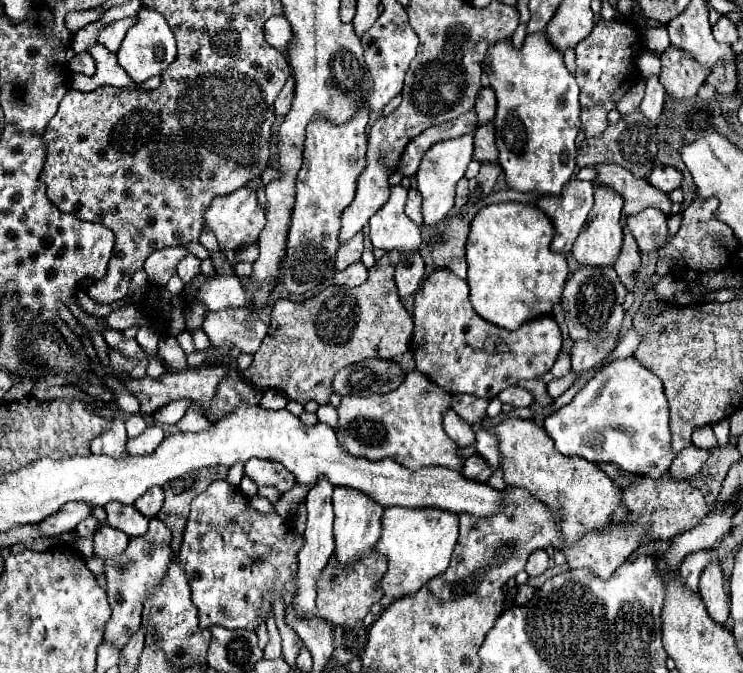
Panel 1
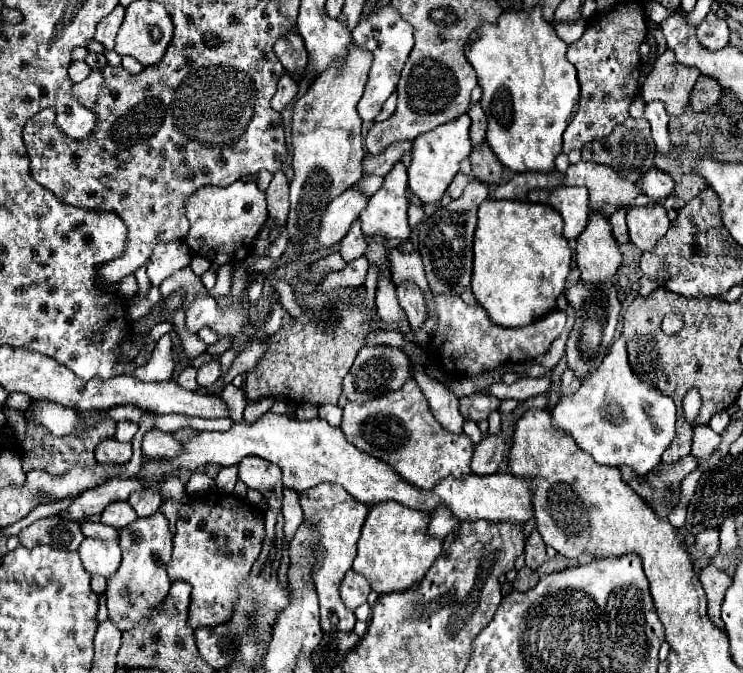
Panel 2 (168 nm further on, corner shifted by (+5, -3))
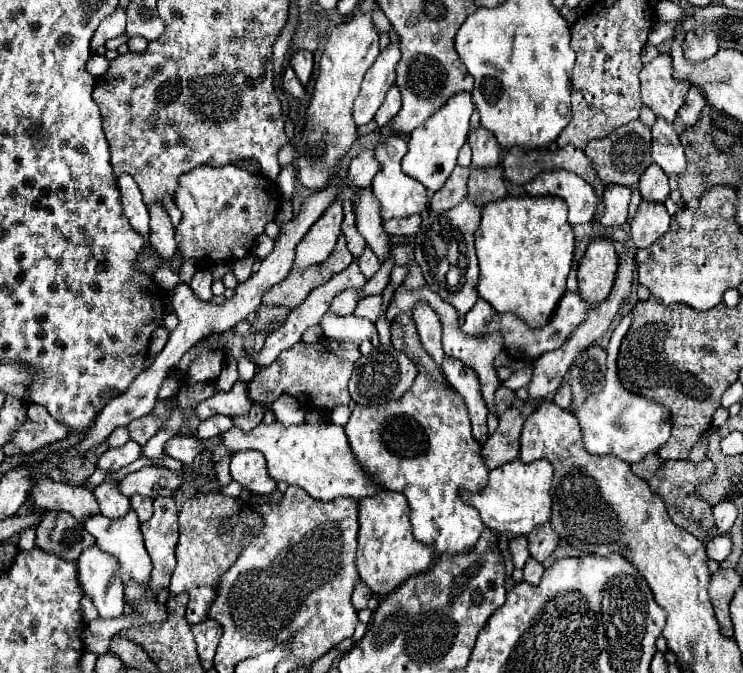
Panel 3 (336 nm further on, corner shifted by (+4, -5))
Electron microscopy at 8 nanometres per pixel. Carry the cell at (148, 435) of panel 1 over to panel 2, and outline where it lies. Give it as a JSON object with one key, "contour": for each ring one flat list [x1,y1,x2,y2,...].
{"contour":[[158,429,148,431,142,441,142,453,152,459,154,457,176,457,178,449,182,449,180,443,170,433,164,433]]}

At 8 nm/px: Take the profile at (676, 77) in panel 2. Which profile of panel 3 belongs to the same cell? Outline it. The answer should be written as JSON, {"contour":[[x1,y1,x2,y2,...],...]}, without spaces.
{"contour":[[659,55,641,69,641,103,649,107,655,117,673,123,679,107,685,101,687,83,671,79,671,57]]}

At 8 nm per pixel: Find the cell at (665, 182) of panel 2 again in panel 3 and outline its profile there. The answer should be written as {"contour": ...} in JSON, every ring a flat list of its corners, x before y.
{"contour":[[655,163,649,165,643,173,643,177,639,179,637,185,641,197,645,201,665,201,669,197,669,183,667,183,667,175,663,175,663,169,659,169]]}

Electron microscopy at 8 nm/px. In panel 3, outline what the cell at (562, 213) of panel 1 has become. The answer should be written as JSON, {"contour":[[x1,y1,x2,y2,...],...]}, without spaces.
{"contour":[[545,171,525,185,529,195,555,195,561,197,569,207,569,223,593,221,597,209,595,189,571,171]]}

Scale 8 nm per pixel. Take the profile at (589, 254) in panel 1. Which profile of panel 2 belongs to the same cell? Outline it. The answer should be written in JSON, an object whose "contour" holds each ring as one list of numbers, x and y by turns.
{"contour":[[592,211,588,217,586,229,576,239,576,267,582,273,582,281,588,281,588,283,612,281,618,267,620,267,620,261,622,261,622,253,620,253,618,243,612,235,612,227,610,227,608,219,604,217,604,213]]}

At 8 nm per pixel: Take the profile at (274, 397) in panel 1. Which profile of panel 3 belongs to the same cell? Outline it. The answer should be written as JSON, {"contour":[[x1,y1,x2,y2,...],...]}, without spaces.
{"contour":[[255,403,249,415,245,415,245,417,233,417,233,425,235,425,237,429,241,429,243,433,247,433,247,431,255,429,255,427,261,423,263,413,265,413,265,409,263,409,259,403]]}

